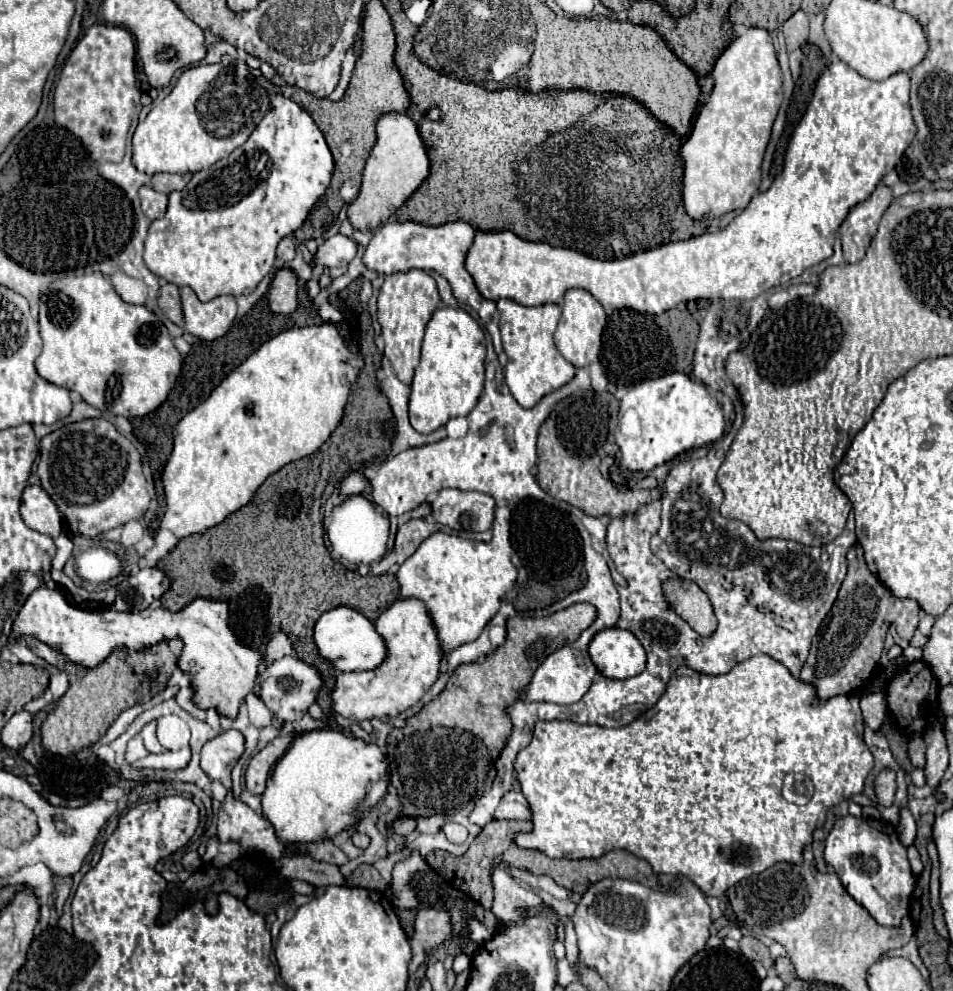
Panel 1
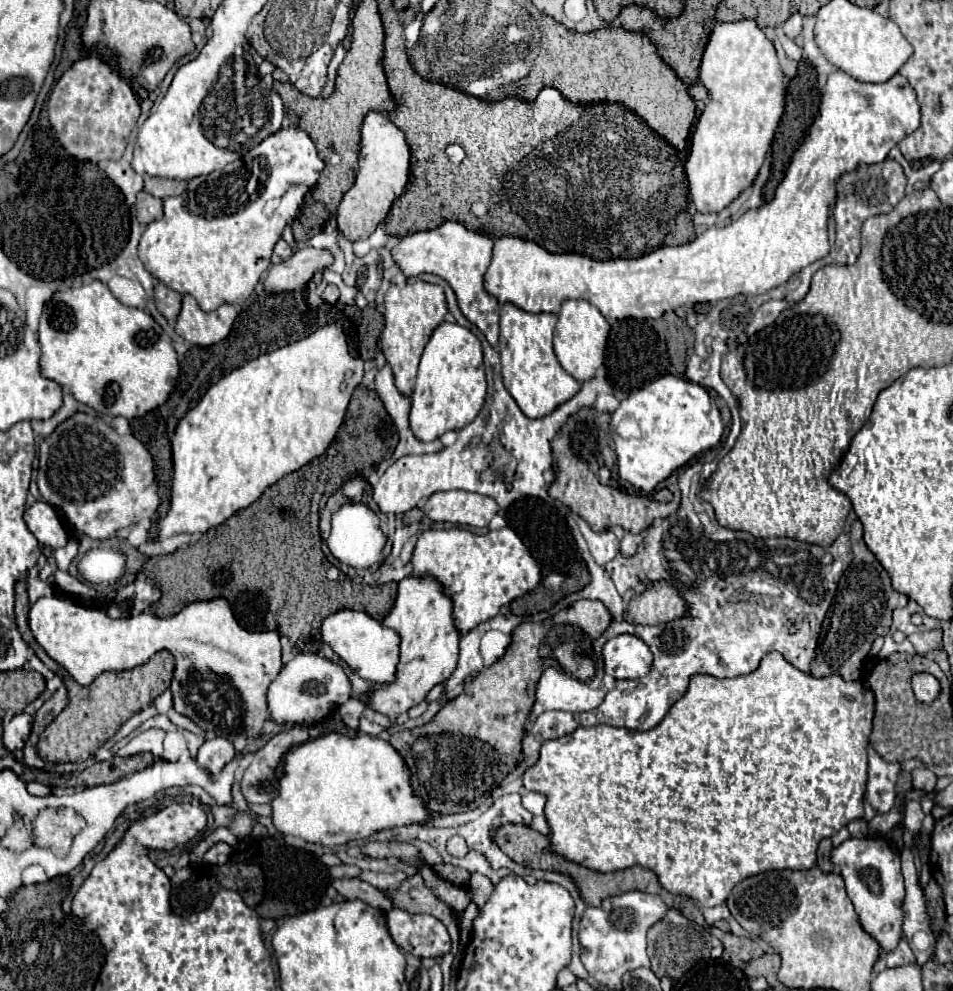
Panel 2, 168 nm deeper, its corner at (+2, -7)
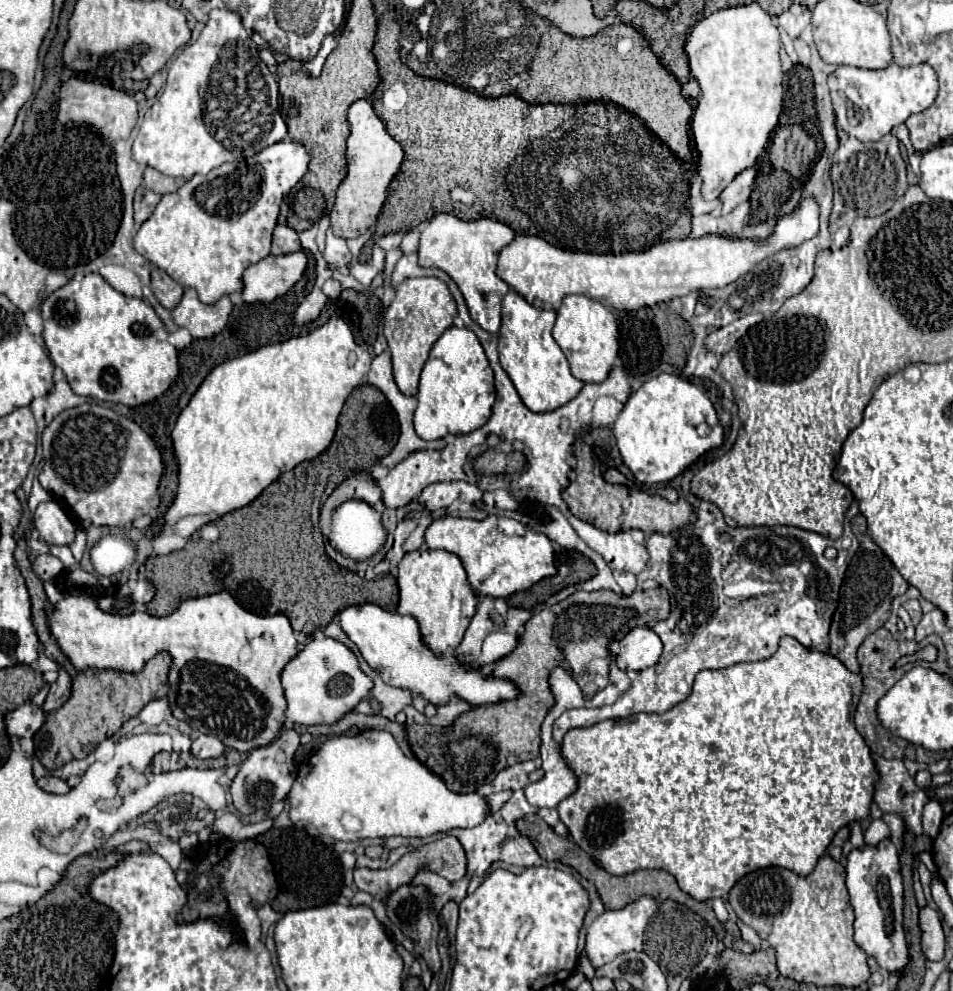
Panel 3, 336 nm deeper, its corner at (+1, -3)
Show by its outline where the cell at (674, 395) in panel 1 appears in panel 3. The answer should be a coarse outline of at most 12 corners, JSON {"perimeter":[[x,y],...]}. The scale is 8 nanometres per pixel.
{"perimeter":[[666,372],[630,395],[612,431],[646,485],[720,447],[708,395]]}

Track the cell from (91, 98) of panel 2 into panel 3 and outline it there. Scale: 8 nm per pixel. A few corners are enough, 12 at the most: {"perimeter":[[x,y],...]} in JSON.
{"perimeter":[[72,77],[58,119],[128,139],[138,103],[124,91]]}

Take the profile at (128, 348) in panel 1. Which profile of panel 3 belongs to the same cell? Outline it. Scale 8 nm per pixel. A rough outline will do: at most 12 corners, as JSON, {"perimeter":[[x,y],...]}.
{"perimeter":[[98,273],[42,301],[76,395],[136,407],[176,380],[152,305]]}

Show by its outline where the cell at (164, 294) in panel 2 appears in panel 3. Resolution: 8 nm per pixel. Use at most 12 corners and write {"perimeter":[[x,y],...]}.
{"perimeter":[[162,269],[152,271],[152,291],[168,311],[180,303],[184,287]]}

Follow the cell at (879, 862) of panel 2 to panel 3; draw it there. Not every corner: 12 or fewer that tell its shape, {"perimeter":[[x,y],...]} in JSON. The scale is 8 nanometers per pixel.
{"perimeter":[[890,839],[852,849],[854,941],[890,973],[908,965],[904,887]]}

